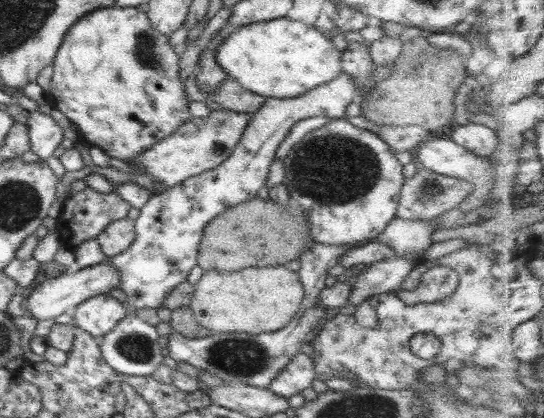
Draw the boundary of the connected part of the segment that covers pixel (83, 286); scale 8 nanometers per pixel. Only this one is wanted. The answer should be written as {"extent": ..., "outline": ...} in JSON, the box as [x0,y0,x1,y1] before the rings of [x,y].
{"extent":[22,259,120,320],"outline":[[[105,259],[99,264],[80,268],[75,274],[61,273],[57,277],[41,282],[23,300],[22,307],[26,309],[26,315],[30,312],[38,320],[55,319],[57,316],[73,313],[76,306],[84,300],[103,293],[107,294],[115,287],[120,288],[119,271],[110,263],[110,259]]]}

